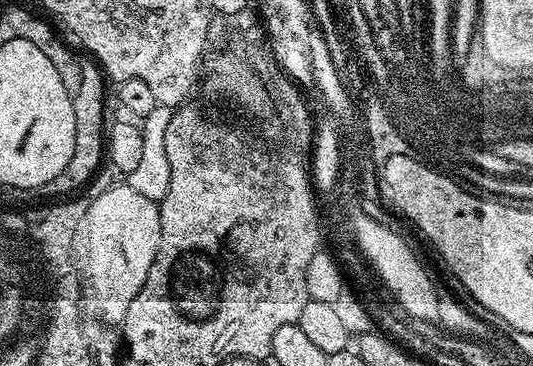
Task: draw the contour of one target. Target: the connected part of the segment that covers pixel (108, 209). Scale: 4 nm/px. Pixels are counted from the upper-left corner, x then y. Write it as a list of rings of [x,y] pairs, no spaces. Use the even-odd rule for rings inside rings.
[[[129,185],[113,187],[108,193],[102,193],[98,202],[89,200],[90,211],[90,252],[93,267],[95,291],[98,293],[99,306],[107,319],[118,319],[126,316],[136,293],[144,285],[148,277],[148,269],[152,269],[152,261],[156,261],[156,249],[160,249],[160,213],[158,204],[148,197],[136,193]]]

